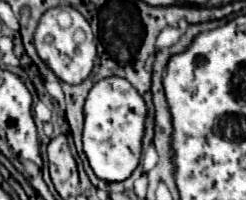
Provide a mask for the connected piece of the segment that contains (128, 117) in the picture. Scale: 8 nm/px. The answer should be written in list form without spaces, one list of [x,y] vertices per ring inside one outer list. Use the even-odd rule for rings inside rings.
[[[102,79],[90,89],[84,109],[82,141],[84,153],[98,179],[106,183],[120,183],[132,175],[140,159],[144,119],[146,119],[144,99],[126,79]]]

